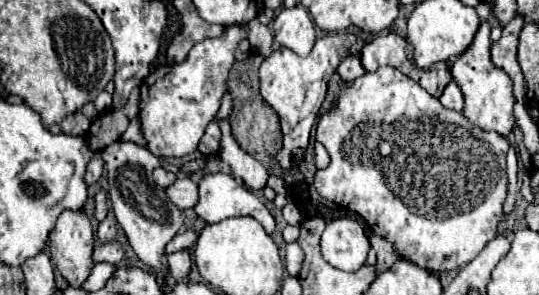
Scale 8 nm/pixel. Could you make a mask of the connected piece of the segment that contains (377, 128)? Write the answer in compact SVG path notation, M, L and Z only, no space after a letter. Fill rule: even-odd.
M380 67L342 87L338 105L320 117L316 127L316 141L326 147L332 161L316 173L314 187L324 199L356 211L376 235L394 245L400 257L440 275L468 265L498 235L508 183L508 139L486 133L462 113L442 107L438 99L398 69Z

